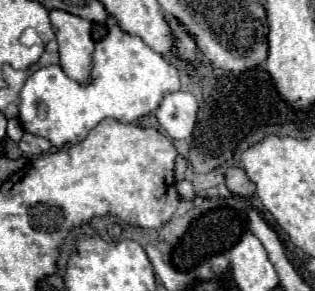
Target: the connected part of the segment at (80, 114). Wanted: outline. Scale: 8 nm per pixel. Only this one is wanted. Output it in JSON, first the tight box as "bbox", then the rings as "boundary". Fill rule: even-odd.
{"bbox":[20,22,180,146],"boundary":[[[110,22],[108,36],[96,44],[94,56],[92,56],[92,72],[94,72],[94,82],[88,86],[82,86],[74,80],[70,80],[60,66],[46,66],[38,68],[24,84],[22,94],[20,94],[20,124],[26,132],[32,132],[36,136],[42,136],[52,142],[52,146],[66,146],[66,144],[78,144],[88,136],[88,132],[100,124],[104,118],[112,118],[124,124],[130,124],[150,112],[154,112],[160,106],[160,100],[168,92],[180,90],[178,82],[178,70],[166,62],[158,52],[148,48],[138,36],[130,36],[122,32],[114,22]]]}

